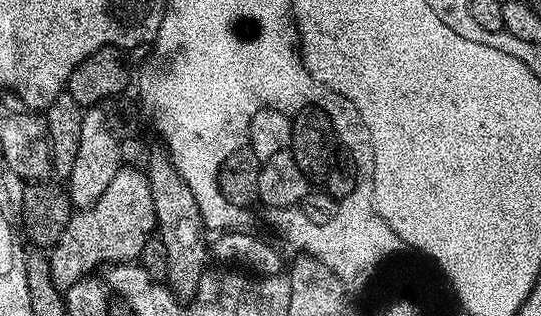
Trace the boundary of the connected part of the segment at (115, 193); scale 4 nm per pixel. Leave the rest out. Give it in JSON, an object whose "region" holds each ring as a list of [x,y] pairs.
{"region":[[[122,167],[111,179],[111,187],[99,195],[94,205],[88,205],[86,209],[77,209],[72,219],[63,227],[63,235],[59,235],[57,242],[48,250],[47,260],[49,262],[49,274],[51,279],[59,287],[74,285],[76,281],[86,280],[89,273],[96,265],[104,266],[106,263],[133,263],[138,260],[143,251],[143,243],[154,236],[157,228],[155,219],[155,203],[151,199],[151,187],[148,176],[137,169]]]}

